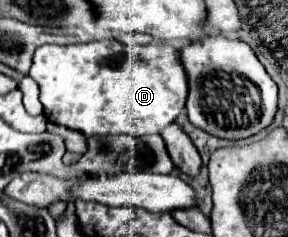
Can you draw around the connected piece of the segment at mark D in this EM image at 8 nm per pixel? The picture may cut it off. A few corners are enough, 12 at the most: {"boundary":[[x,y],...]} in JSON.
{"boundary":[[46,44],[44,116],[158,134],[184,110],[172,46]]}

